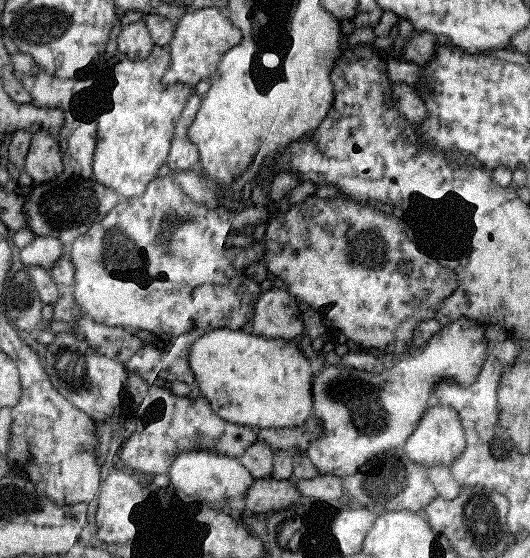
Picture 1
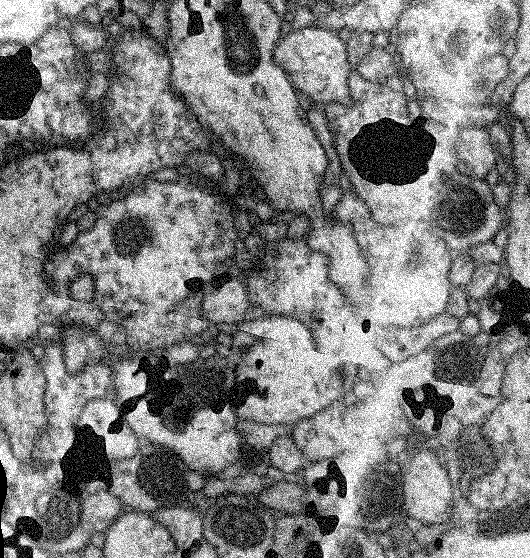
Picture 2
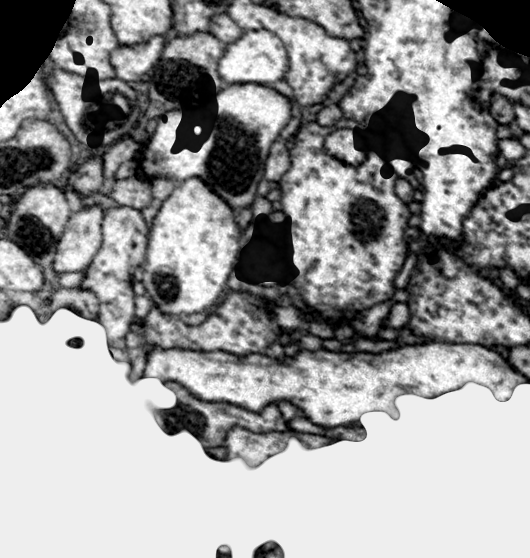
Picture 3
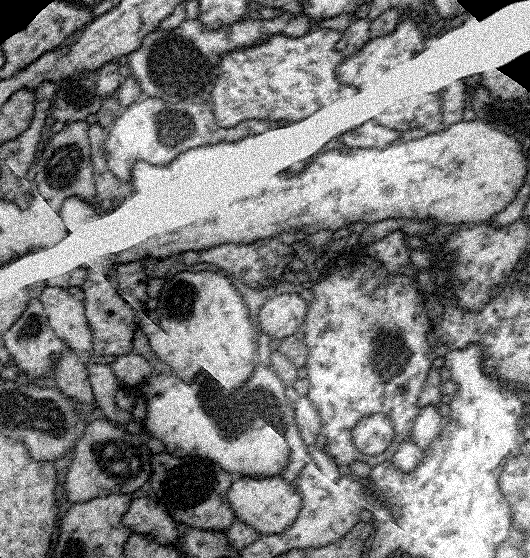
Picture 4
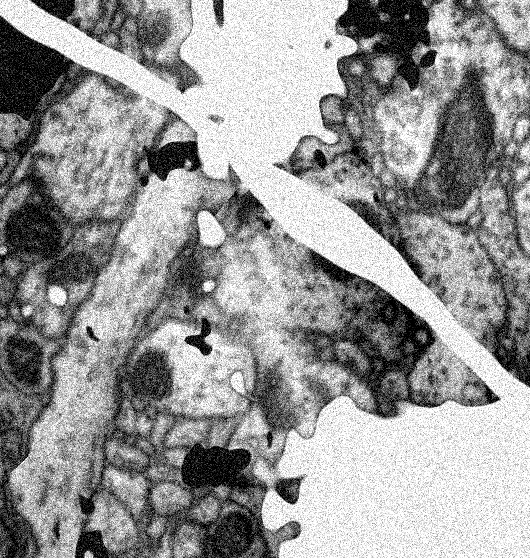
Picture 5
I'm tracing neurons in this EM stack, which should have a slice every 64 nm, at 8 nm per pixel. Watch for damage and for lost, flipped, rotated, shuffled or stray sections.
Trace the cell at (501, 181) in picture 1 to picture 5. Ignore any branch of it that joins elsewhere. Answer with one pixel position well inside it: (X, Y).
(521, 128)

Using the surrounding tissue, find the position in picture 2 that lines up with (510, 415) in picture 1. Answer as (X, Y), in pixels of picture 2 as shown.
(30, 413)

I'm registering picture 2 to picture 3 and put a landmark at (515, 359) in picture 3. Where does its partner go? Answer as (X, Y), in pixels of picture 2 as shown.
(165, 33)

